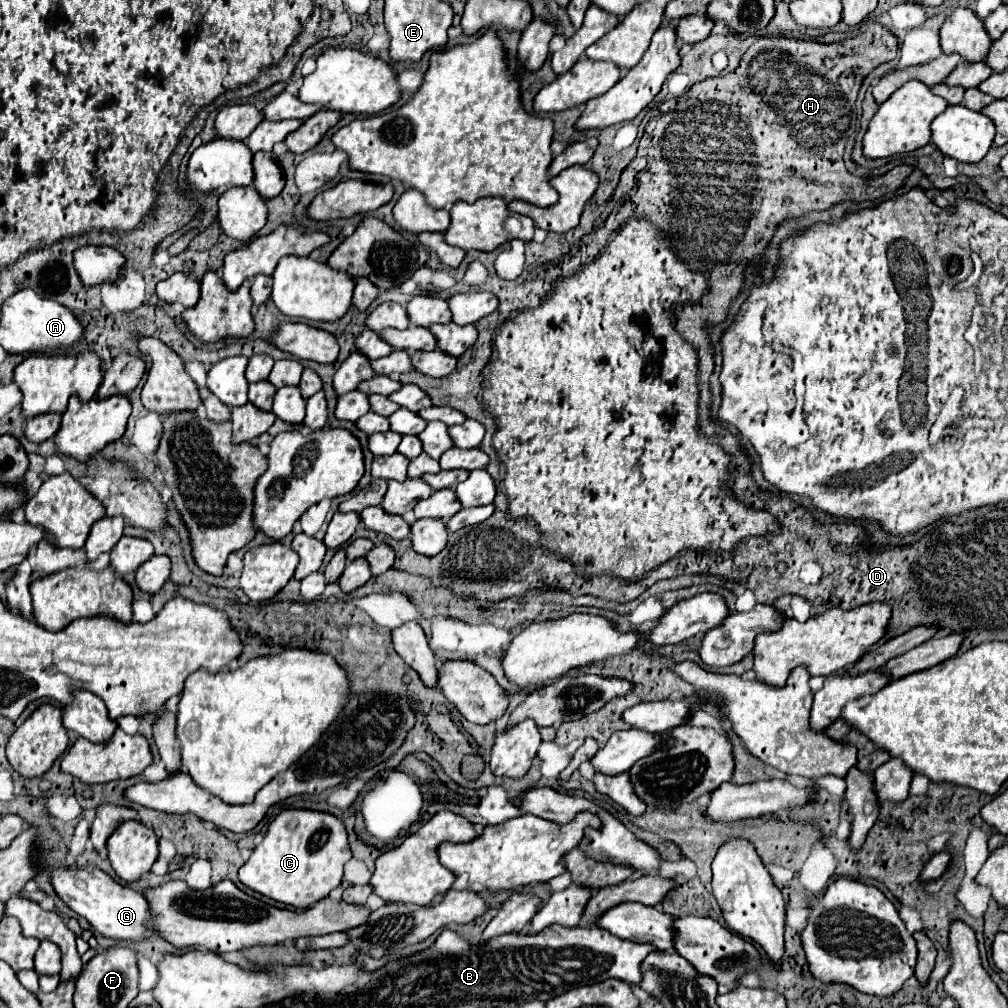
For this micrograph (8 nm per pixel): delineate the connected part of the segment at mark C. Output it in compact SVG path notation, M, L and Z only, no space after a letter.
M284 810L272 820L262 844L254 848L238 878L248 888L276 902L310 908L340 886L344 864L350 858L348 832L338 816L318 810Z

